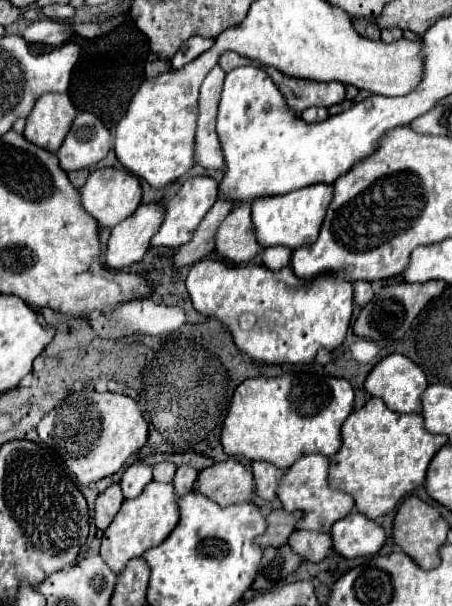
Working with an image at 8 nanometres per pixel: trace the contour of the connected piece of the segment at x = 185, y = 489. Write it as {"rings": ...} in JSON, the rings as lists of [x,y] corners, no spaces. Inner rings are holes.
{"rings":[[[180,465],[176,469],[176,477],[174,477],[174,489],[176,489],[176,495],[182,497],[186,493],[190,493],[194,489],[194,483],[198,479],[198,471],[190,465]]]}

